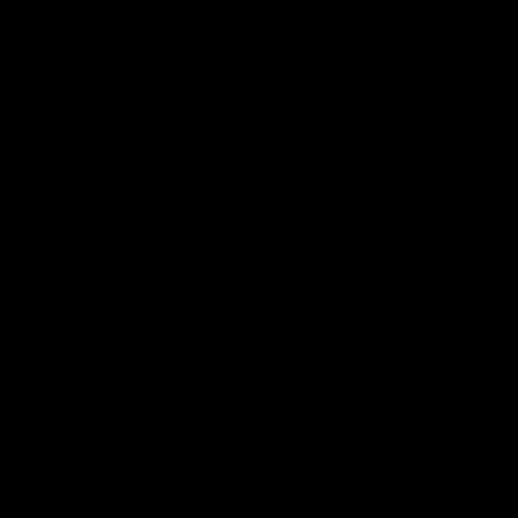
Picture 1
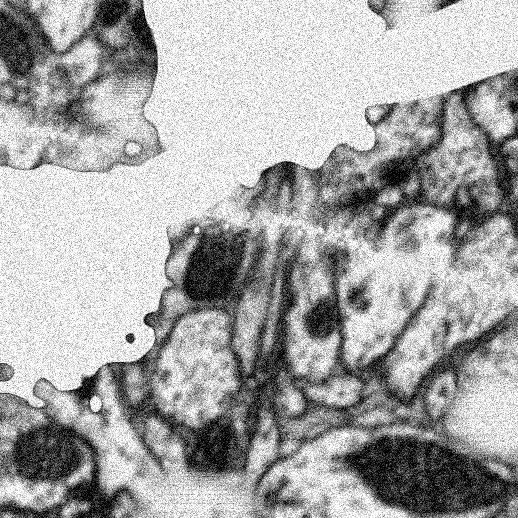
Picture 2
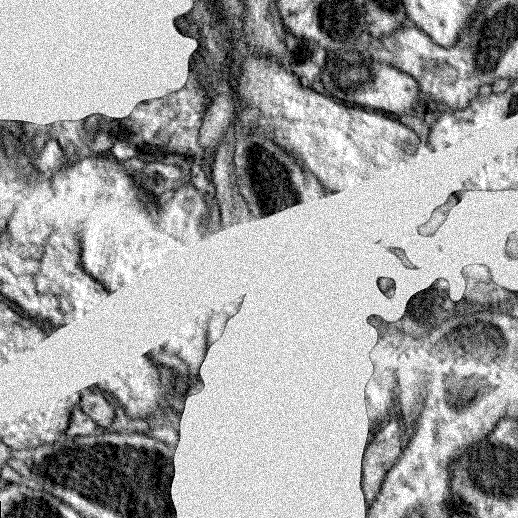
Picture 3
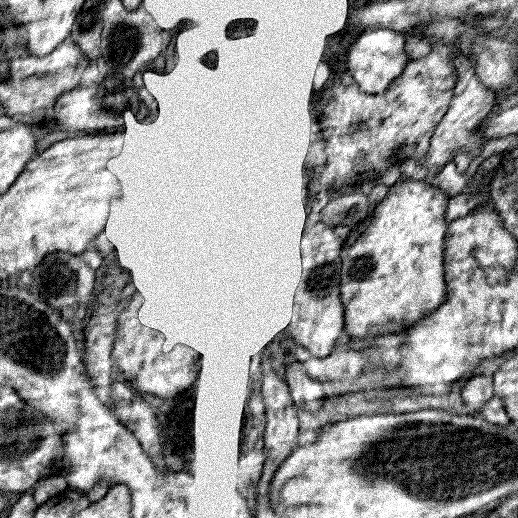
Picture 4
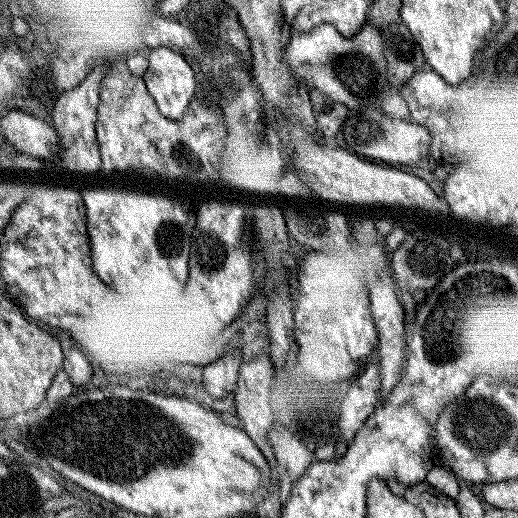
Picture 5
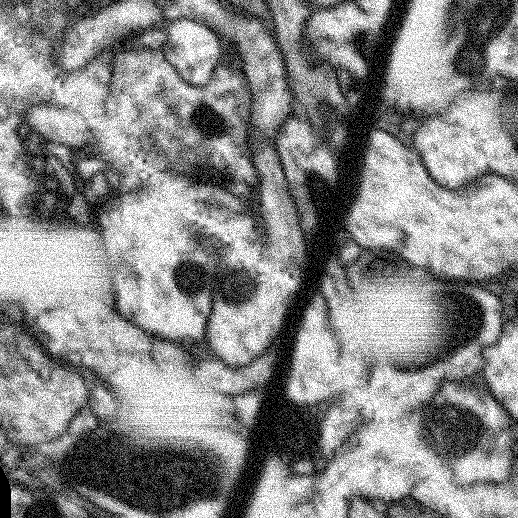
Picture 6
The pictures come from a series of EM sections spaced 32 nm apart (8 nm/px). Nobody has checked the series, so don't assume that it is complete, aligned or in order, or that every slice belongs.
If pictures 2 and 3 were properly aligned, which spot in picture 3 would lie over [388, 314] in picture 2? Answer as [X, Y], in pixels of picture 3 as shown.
[125, 267]

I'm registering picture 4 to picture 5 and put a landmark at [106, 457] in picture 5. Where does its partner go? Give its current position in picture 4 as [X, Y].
[452, 479]

